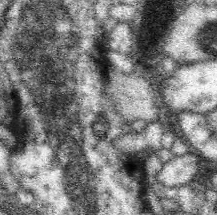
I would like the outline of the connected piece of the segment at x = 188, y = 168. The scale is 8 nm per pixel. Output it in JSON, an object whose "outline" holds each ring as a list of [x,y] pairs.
{"outline":[[[193,150],[181,156],[172,156],[157,173],[157,179],[162,185],[180,187],[190,180],[199,178],[198,166],[201,157]]]}

